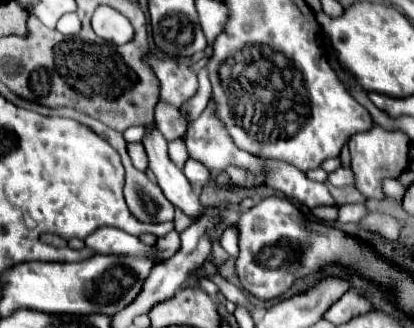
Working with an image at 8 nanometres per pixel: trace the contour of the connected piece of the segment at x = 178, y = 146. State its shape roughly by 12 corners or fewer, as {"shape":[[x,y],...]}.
{"shape":[[185,134],[169,142],[169,156],[179,168],[189,158]]}

